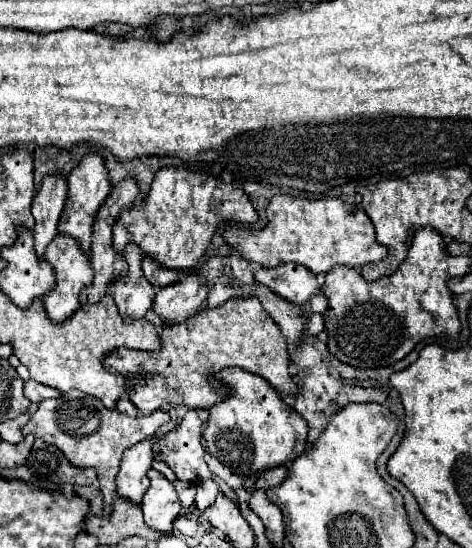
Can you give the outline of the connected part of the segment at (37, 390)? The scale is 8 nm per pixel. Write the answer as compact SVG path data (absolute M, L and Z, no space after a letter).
M27 380L27 382L25 382L25 396L27 396L33 404L39 404L41 400L53 398L53 396L57 396L57 394L61 394L57 388L39 384L39 382L35 382L35 380Z

